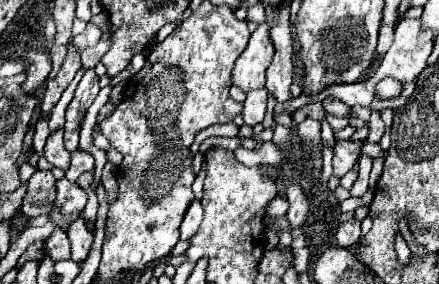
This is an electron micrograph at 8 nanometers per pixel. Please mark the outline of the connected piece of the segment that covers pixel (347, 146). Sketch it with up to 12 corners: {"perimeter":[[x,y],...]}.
{"perimeter":[[337,141],[333,175],[343,177],[359,159],[361,141]]}

